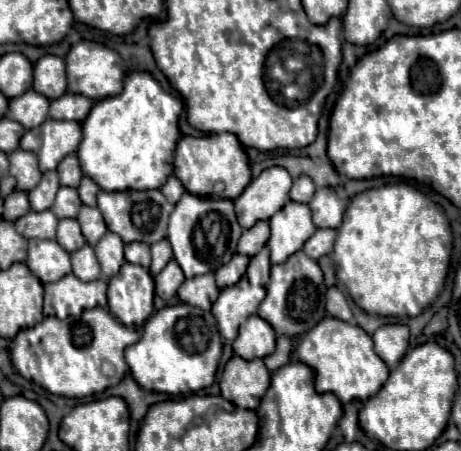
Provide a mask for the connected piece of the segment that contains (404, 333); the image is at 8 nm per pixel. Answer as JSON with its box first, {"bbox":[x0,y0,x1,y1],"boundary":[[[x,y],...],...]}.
{"bbox":[372,324,410,370],"boundary":[[[386,324],[386,326],[380,326],[372,334],[372,338],[374,338],[376,354],[380,354],[380,358],[384,358],[384,362],[386,362],[386,366],[390,370],[394,370],[396,362],[400,362],[400,358],[408,350],[408,338],[410,338],[408,328],[402,324]]]}

